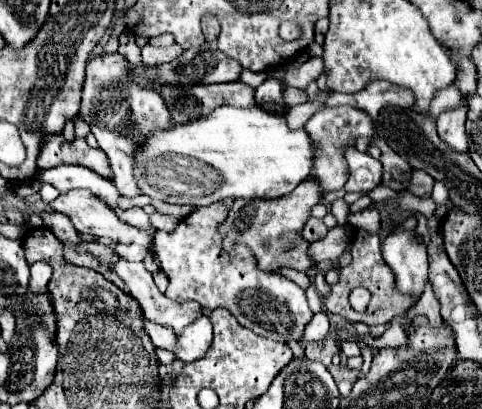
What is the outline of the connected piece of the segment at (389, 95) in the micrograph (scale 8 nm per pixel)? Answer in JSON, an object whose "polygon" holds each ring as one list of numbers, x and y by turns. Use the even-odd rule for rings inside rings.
{"polygon":[[375,80,367,88,355,92,355,94,333,92,331,98,327,98,327,102,325,102,325,106,329,106,329,108,335,108,335,106,353,106,353,108,365,110,373,120,377,118,379,110,383,106,387,106,387,104,411,108,415,104,415,94,411,94,411,90,399,88,399,86,391,84,391,82]]}

